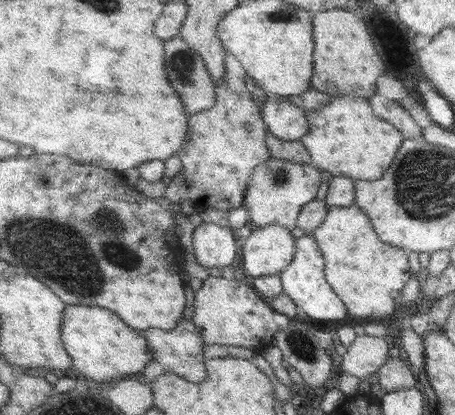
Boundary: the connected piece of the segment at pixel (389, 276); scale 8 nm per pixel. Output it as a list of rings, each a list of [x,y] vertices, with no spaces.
[[[356,204],[350,207],[327,207],[325,220],[310,235],[319,243],[321,253],[324,254],[325,280],[341,298],[349,315],[361,317],[361,319],[363,317],[383,319],[395,313],[397,304],[400,303],[402,289],[413,276],[408,263],[407,251],[379,241],[367,215]]]

